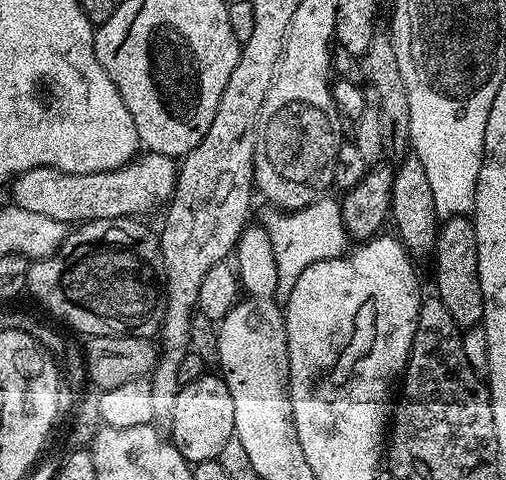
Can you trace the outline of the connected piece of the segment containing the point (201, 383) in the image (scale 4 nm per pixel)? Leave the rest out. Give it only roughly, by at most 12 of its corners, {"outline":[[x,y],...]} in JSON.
{"outline":[[206,372],[181,385],[170,441],[215,462],[235,433],[234,399]]}

